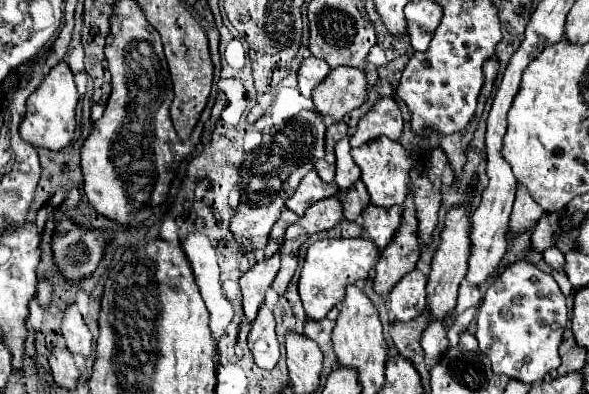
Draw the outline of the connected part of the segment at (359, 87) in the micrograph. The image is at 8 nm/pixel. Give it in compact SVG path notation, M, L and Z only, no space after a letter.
M337 67L313 89L313 111L323 119L341 121L345 113L363 105L367 99L365 71L355 67Z

